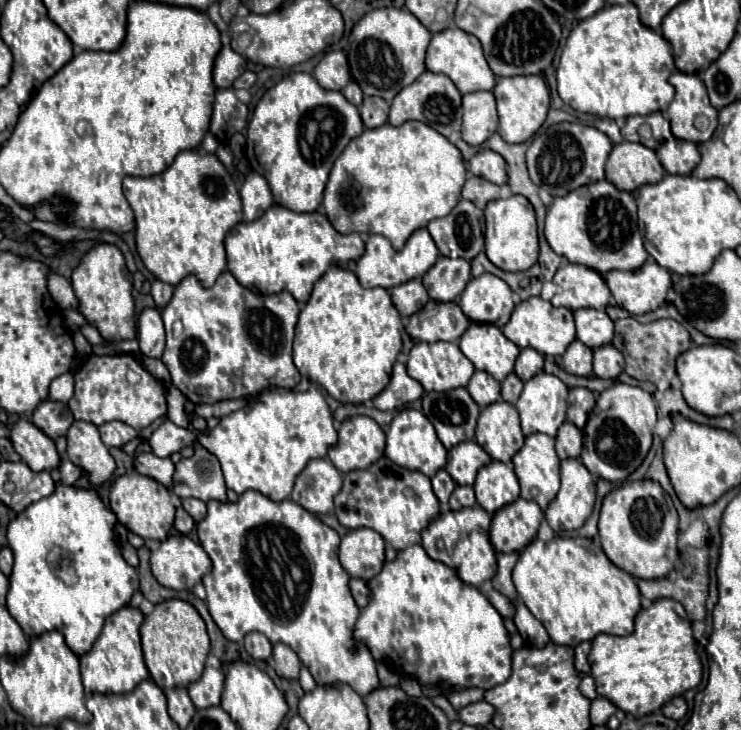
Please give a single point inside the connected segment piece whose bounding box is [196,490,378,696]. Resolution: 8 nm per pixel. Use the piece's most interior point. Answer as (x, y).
(276, 571)

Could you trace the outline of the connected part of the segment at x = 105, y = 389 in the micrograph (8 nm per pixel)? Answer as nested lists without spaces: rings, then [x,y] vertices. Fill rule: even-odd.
[[[128,354],[90,356],[84,366],[74,374],[74,380],[74,396],[70,398],[68,408],[72,410],[76,420],[84,420],[94,426],[100,426],[110,420],[120,420],[128,422],[128,426],[132,426],[134,430],[144,430],[156,418],[166,414],[166,396],[162,384]],[[130,370],[140,376],[138,384],[128,382]]]

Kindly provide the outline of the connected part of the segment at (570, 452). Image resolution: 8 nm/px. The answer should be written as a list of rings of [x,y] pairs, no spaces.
[[[564,422],[556,434],[556,452],[558,458],[578,458],[582,450],[582,430],[572,422]]]

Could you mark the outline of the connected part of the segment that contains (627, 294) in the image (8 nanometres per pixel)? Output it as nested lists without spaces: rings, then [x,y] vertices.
[[[646,262],[634,272],[612,270],[606,274],[606,282],[618,306],[634,316],[664,306],[666,292],[672,286],[670,272],[656,262]]]

